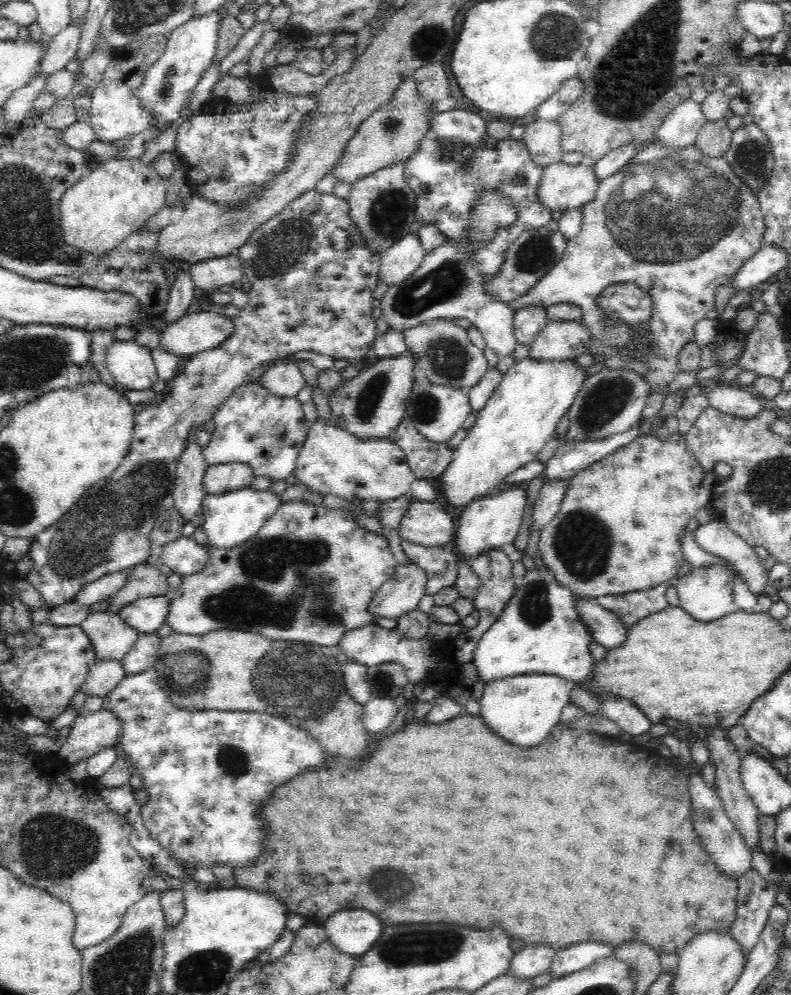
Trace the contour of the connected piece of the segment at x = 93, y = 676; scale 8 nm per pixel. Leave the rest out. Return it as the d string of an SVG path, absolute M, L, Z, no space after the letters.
M117 660L96 661L88 671L87 680L81 688L86 698L100 696L104 698L125 678L122 663Z

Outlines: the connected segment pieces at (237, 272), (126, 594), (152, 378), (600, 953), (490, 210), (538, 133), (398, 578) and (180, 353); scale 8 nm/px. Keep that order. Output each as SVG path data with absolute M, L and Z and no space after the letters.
M235 254L208 259L189 266L194 287L202 290L217 290L225 284L233 284L244 277L242 264Z
M140 564L132 568L124 586L111 596L112 606L109 612L116 613L122 604L147 596L169 595L169 587L166 575L157 566Z
M115 339L107 346L108 370L116 382L128 390L146 390L158 380L150 349L134 340Z
M582 942L582 944L570 946L570 948L558 952L554 956L548 972L553 979L563 977L568 973L588 968L594 962L600 961L600 958L608 957L613 952L610 946L604 946L598 942Z
M492 189L483 192L471 214L473 223L468 232L471 246L490 240L496 229L506 229L518 220L518 211L510 204L508 196Z
M536 120L536 122L528 124L522 140L532 161L542 168L558 162L562 158L562 129L557 121Z
M412 562L405 565L398 564L394 574L378 588L378 593L372 596L368 612L371 612L374 620L378 618L396 620L400 616L408 614L411 610L416 610L419 600L425 595L425 584L426 575L424 575L424 571L420 567Z
M199 311L162 328L159 346L177 357L192 356L222 344L234 332L230 318Z

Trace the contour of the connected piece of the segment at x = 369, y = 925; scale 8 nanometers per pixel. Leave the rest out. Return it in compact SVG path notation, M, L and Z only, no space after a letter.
M362 909L336 912L322 926L328 941L344 955L354 958L373 948L384 928L378 916Z

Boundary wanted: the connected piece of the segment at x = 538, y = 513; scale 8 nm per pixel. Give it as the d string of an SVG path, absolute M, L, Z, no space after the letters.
M552 481L550 484L544 484L532 510L532 522L528 526L529 534L534 531L540 532L556 516L567 484L568 481Z

